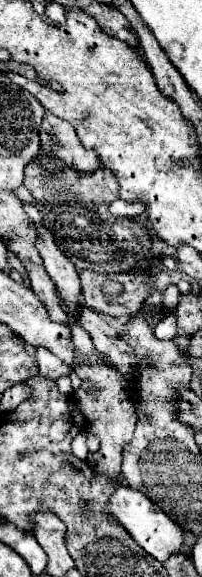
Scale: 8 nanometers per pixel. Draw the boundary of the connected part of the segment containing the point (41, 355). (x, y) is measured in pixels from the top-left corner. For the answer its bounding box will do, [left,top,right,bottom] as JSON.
[36,347,71,381]

